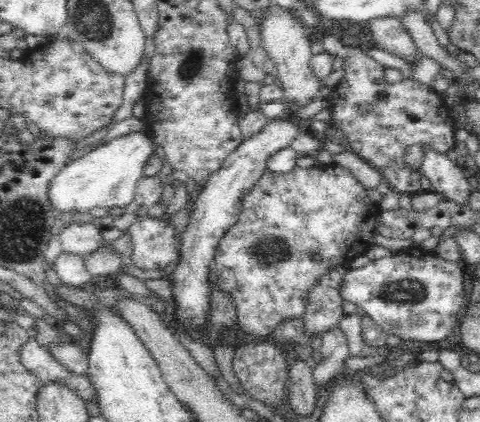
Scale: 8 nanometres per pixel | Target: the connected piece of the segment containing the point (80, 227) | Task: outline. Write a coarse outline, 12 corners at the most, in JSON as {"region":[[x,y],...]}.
{"region":[[70,224],[57,236],[62,253],[85,255],[105,244],[102,230]]}

